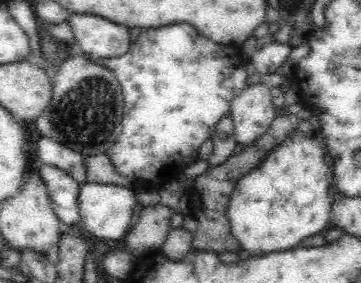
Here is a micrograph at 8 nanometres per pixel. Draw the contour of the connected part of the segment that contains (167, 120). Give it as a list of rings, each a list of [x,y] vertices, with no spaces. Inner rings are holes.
[[[186,23],[144,29],[129,45],[128,53],[118,57],[86,56],[114,72],[126,103],[122,134],[105,155],[112,160],[116,172],[123,177],[132,177],[138,181],[139,187],[153,190],[175,181],[184,169],[196,161],[191,154],[200,151],[203,142],[211,139],[222,117],[231,117],[231,101],[244,89],[249,76],[240,58],[242,50],[234,50],[231,44],[214,43]]]

